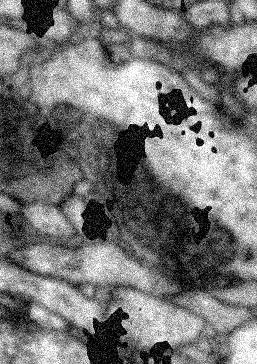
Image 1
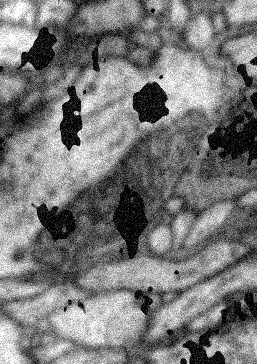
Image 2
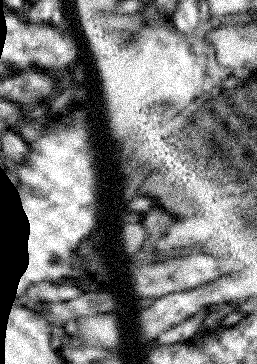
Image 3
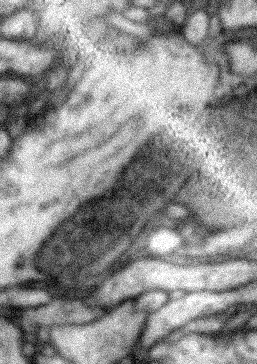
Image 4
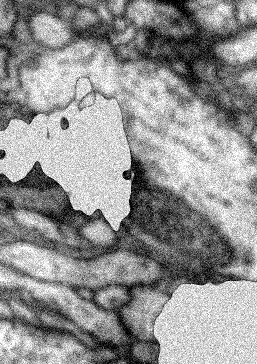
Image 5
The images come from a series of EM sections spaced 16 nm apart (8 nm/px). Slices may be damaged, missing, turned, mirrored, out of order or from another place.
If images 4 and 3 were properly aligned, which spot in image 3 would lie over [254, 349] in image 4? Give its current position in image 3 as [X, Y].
[229, 349]

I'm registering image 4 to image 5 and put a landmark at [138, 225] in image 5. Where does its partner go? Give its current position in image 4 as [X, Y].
[120, 237]

